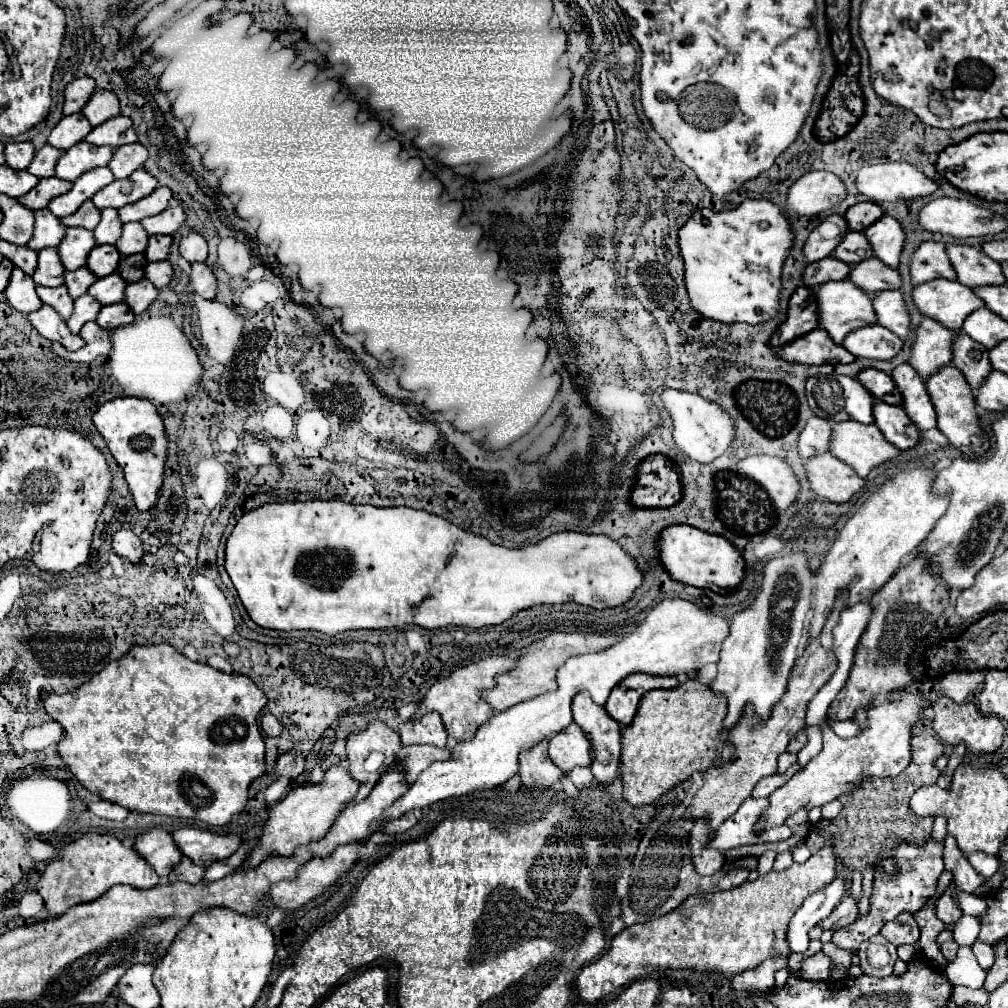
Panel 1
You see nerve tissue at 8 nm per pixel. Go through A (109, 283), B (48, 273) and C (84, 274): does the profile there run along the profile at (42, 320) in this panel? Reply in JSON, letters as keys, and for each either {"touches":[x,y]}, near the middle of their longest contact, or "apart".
{"A":"apart","B":"apart","C":"apart"}

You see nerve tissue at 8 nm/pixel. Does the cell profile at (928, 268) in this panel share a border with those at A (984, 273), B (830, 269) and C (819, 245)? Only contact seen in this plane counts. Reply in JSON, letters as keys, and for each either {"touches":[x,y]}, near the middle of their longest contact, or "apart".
{"A":{"touches":[950,262]},"B":"apart","C":"apart"}

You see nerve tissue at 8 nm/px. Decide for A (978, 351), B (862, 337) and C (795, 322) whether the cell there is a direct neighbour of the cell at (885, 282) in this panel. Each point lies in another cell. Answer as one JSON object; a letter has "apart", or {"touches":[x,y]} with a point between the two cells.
{"A":"apart","B":"apart","C":"apart"}

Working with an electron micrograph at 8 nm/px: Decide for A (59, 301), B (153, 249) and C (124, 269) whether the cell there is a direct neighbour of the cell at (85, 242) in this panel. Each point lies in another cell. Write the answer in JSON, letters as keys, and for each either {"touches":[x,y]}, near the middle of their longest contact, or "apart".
{"A":"apart","B":"apart","C":"apart"}

